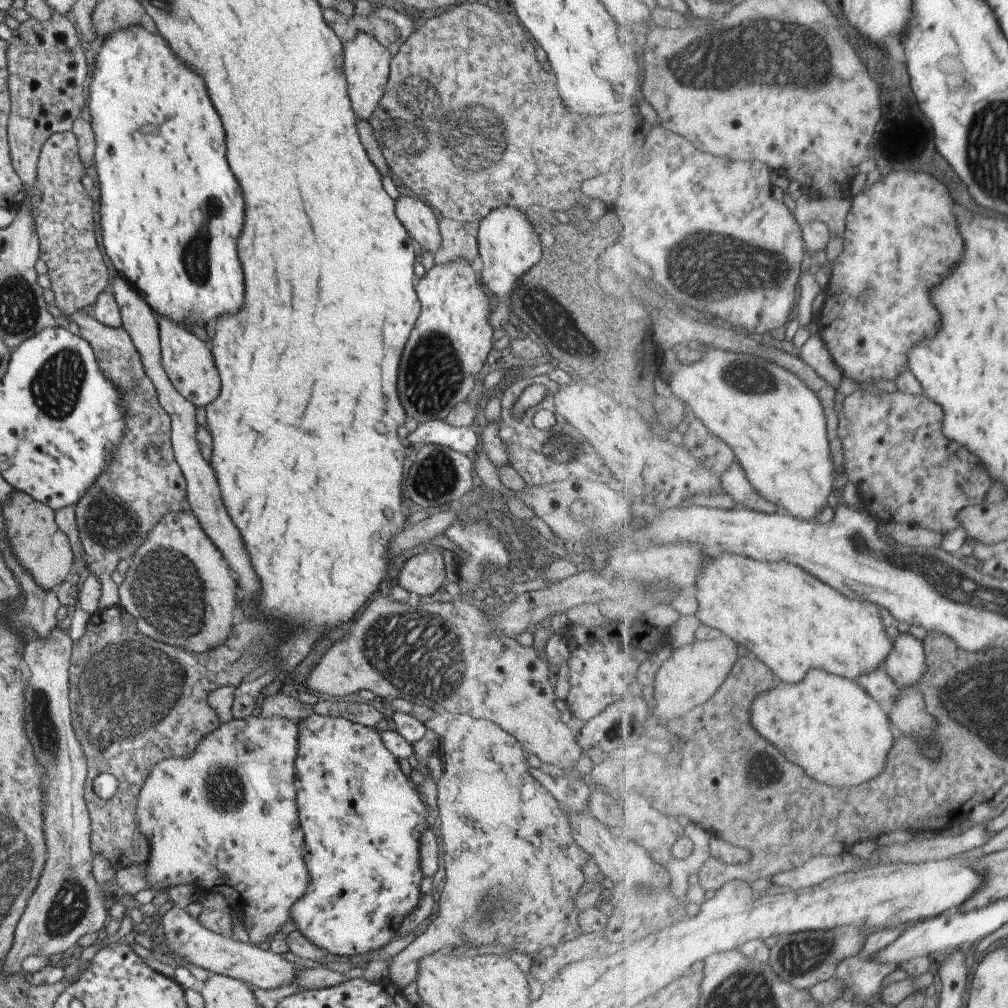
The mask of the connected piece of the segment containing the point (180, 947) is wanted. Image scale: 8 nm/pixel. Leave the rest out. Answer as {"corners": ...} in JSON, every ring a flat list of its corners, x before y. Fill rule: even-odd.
{"corners":[[171,907,159,922,164,929,163,944,167,952,176,955,187,965,193,965,207,972,225,975,243,981,253,988,276,988,283,982,291,984,296,979,299,969,295,964,285,961,280,955,269,949,261,950,251,943,242,943,235,938,221,936,203,928,197,919,191,918,183,909]]}

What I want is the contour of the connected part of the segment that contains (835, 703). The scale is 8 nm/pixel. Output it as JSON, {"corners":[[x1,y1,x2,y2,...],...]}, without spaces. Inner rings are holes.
{"corners":[[813,669,812,671,809,671,805,680,797,684,778,682,777,685,775,685,775,688,770,689,755,699,754,705,752,706,751,718,756,731,769,740,769,742,773,742,773,744,775,744,775,746,777,746,791,762,795,762,795,764,799,764,801,768,805,768,807,774,813,776,817,782,829,784,829,786,833,788,864,786,873,779,876,779,877,776,885,770,885,767,887,767,888,756,891,754,892,748,895,746,898,737,888,710,883,707,877,699,873,698,859,682,852,681,851,679,839,675,834,675,823,669]]}

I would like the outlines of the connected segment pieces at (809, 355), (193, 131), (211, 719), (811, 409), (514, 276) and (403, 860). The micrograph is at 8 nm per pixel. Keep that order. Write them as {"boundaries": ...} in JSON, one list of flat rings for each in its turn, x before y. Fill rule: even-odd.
{"boundaries":[[[819,330,802,345,799,351,799,356,803,359,803,362,813,368,821,378,824,378,835,388,841,386,844,374,833,360,832,354,827,350]],[[140,24,132,25,126,29,117,29,110,33,100,45,95,58,95,72,90,79,89,102,84,115,87,116,96,142,94,148,95,179,100,189,99,196,99,228,103,250,108,256,117,276,131,285,139,296,149,305,155,316,168,318,176,325,189,330,190,325,202,323,206,325,209,320,219,318,221,315,231,315,237,312,243,300,243,274,239,260,235,256,237,236,241,234,243,222,243,196,241,188,237,188,237,180,233,178,227,162,225,162,225,138,221,122,207,100,203,82,197,74,193,74,187,66,183,66,165,42,157,36,147,32]],[[119,605,95,611,86,622,83,635,72,641,70,665,68,668,69,713,75,739,85,757,86,779,84,801,90,818,90,844,103,846,101,840,93,836,93,822,97,812,105,812,109,820,113,818,115,830,129,836,129,844,139,850,147,850,148,840,136,827,134,808,137,795,152,766,169,757,190,755,198,740,213,732,220,724,215,710,207,703,207,694,222,684,238,684,240,681,254,680,268,669,274,655,273,644,279,638,279,628,271,620,245,620,233,622,227,640,216,644,201,656,187,652,184,648,168,645,142,635,136,627,135,619],[101,773,109,773,116,778,117,788,109,799,99,798,92,789,92,780]],[[704,347,699,348,702,358,688,364,675,359,670,354,663,358,664,362,661,364,661,372,669,373,667,385,670,390,673,390,673,394,677,396,677,401,679,404,687,403,690,408,693,408,692,412,695,414,695,418,703,422,704,426,713,436,715,435,721,438,721,440,733,450,735,458,742,464,748,479,761,496,774,502,777,506,782,508,783,511,788,512,792,516,811,521,812,518,817,516,817,512,823,510,823,506,827,505,827,498,829,498,829,495,832,495,833,491,837,491,837,488,839,486,841,487,842,484,836,484,836,465,832,459,831,444,828,437,828,420,824,406,821,400,819,400,817,393,813,392,813,389,795,373,791,372,789,369,783,368,780,364,769,364,769,360,767,359,761,360,762,356,738,354,737,352,724,351,713,347,710,350]],[[511,205,494,208,478,222,478,229,474,233,481,262,477,268,480,280,491,296,493,307,497,302,508,304,516,280,542,260,543,248,534,230,531,218]],[[310,714,296,723,298,732,298,745,294,760,294,787,295,804,297,804,297,816,303,830,304,865,309,873,309,882,306,891,290,906,290,921,296,926,296,930,302,934,313,946,320,948,325,953,337,954,345,960,354,954,363,954,369,950,381,949,395,936,401,920,413,912,422,894,419,891,419,883,423,874,419,869,419,836,426,828,425,814,427,808,421,800,418,786,411,778,401,773,399,764,380,739,379,732,375,728,364,727,362,724,349,722,341,717]]]}

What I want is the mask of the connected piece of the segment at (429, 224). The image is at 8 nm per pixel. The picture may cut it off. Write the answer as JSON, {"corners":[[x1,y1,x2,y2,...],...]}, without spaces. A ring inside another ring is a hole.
{"corners":[[401,191,401,196,395,200,395,216,421,248,437,250,441,242,438,220,427,203]]}

